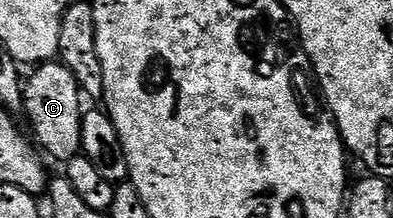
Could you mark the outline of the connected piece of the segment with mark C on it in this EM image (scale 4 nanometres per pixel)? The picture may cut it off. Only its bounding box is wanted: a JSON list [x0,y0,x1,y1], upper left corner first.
[23,63,83,163]

